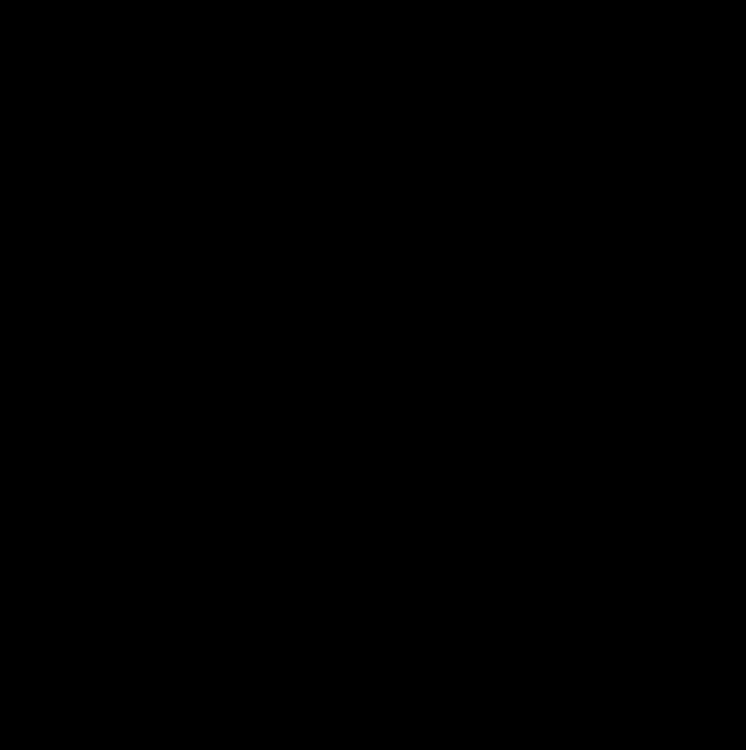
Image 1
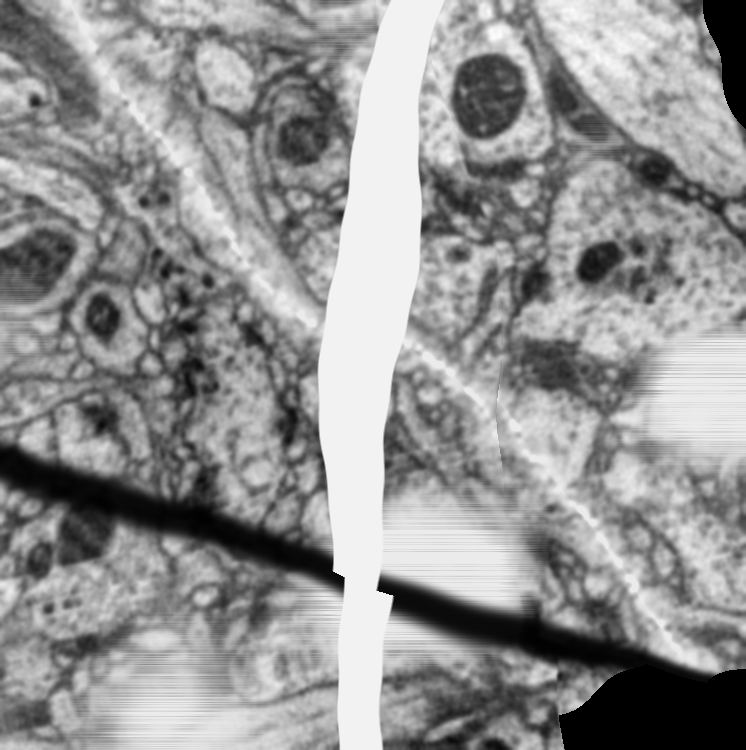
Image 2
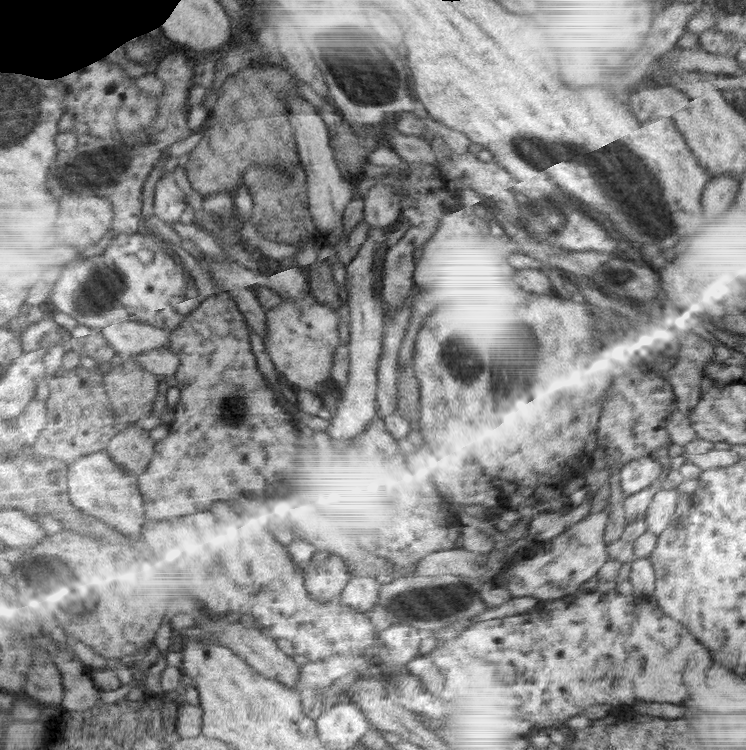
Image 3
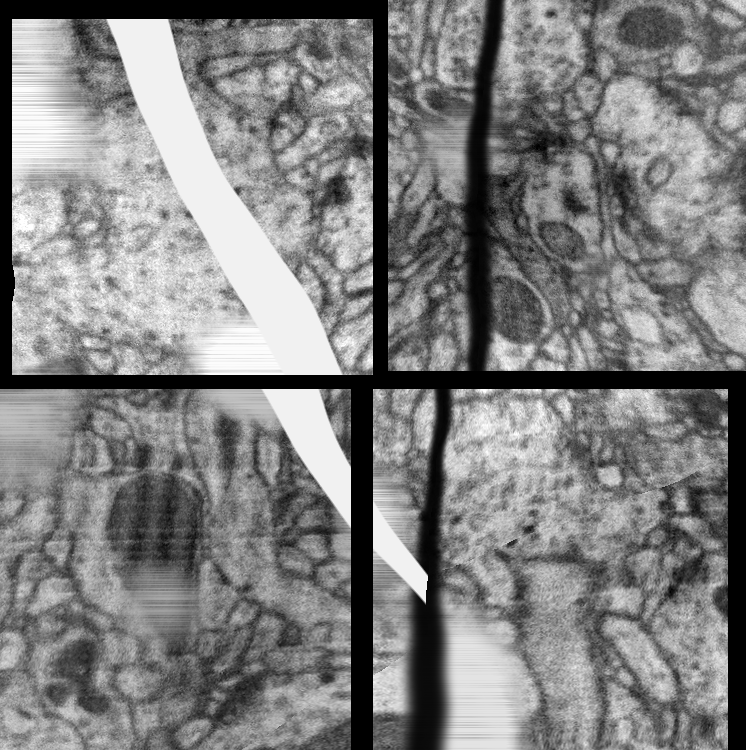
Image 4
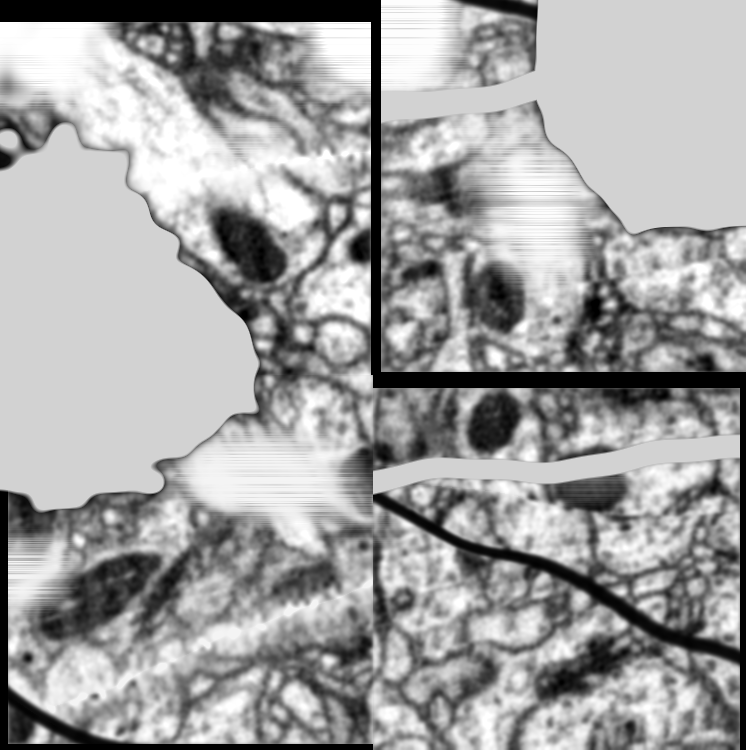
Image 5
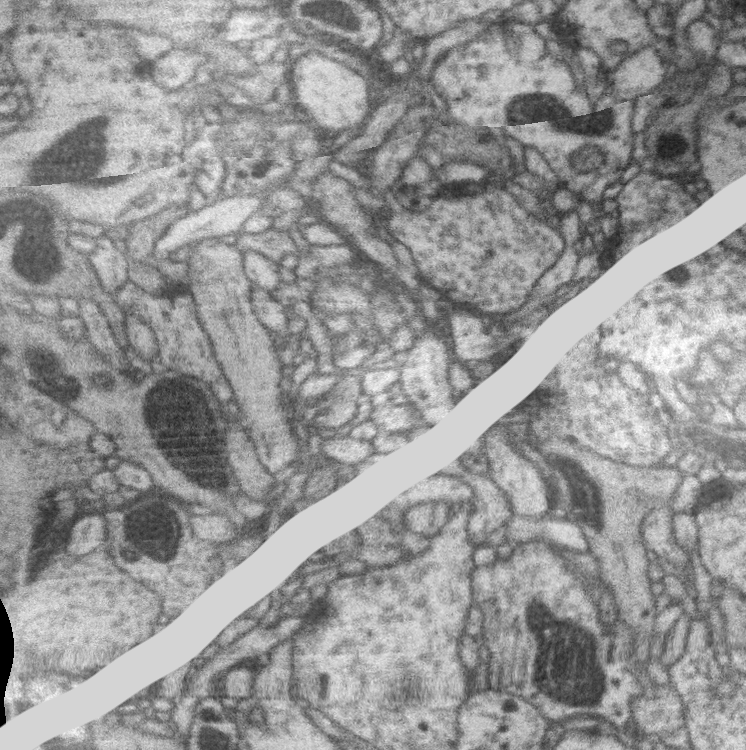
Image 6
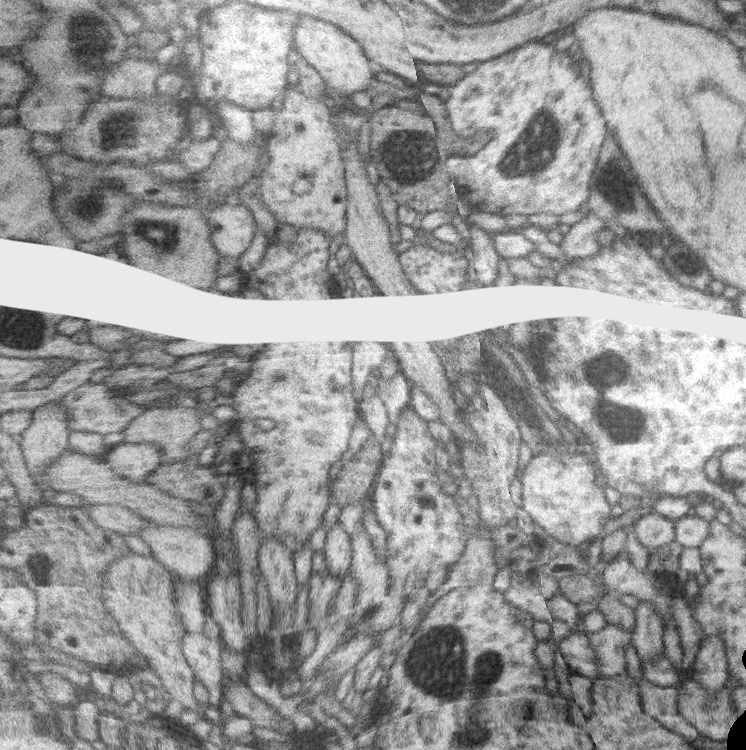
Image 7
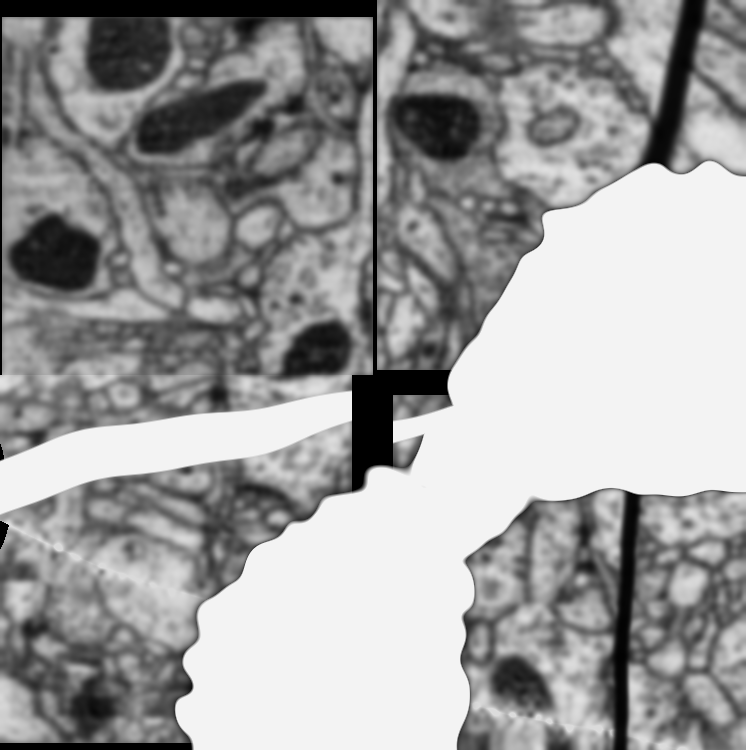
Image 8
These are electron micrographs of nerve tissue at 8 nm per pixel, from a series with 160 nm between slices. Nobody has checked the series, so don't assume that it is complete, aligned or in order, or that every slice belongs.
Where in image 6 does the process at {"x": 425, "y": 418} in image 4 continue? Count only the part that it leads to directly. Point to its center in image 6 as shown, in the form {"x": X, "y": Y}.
{"x": 426, "y": 381}

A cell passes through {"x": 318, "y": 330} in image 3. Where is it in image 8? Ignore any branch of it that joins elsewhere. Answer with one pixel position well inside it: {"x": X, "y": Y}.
{"x": 408, "y": 324}

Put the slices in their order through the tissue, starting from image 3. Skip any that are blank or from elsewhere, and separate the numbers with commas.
3, 5, 8, 7, 2, 6, 4

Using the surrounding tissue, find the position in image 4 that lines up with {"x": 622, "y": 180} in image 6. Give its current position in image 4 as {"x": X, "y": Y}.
{"x": 601, "y": 277}

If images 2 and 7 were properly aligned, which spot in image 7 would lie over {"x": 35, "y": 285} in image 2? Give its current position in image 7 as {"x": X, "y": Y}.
{"x": 91, "y": 221}

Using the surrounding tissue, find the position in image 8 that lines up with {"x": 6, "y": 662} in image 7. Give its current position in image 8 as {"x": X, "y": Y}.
{"x": 6, "y": 646}

